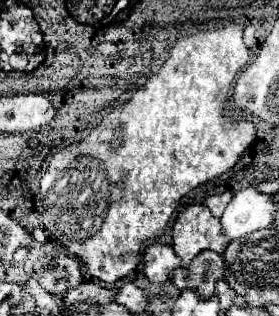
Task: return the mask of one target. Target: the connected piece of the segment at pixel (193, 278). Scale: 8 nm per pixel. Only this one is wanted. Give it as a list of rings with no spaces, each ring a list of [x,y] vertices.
[[[213,251],[199,253],[189,267],[173,271],[173,283],[179,291],[193,289],[203,299],[215,293],[215,283],[223,279],[223,257]]]

